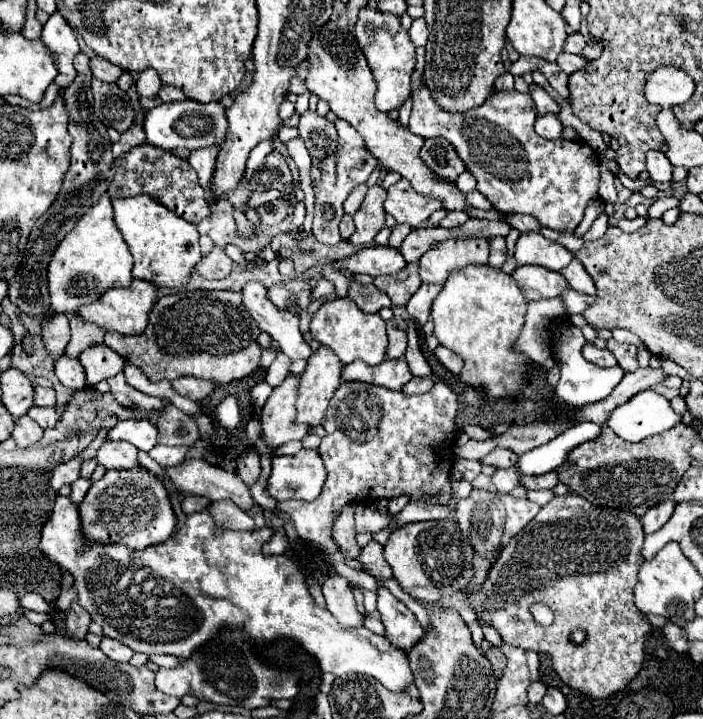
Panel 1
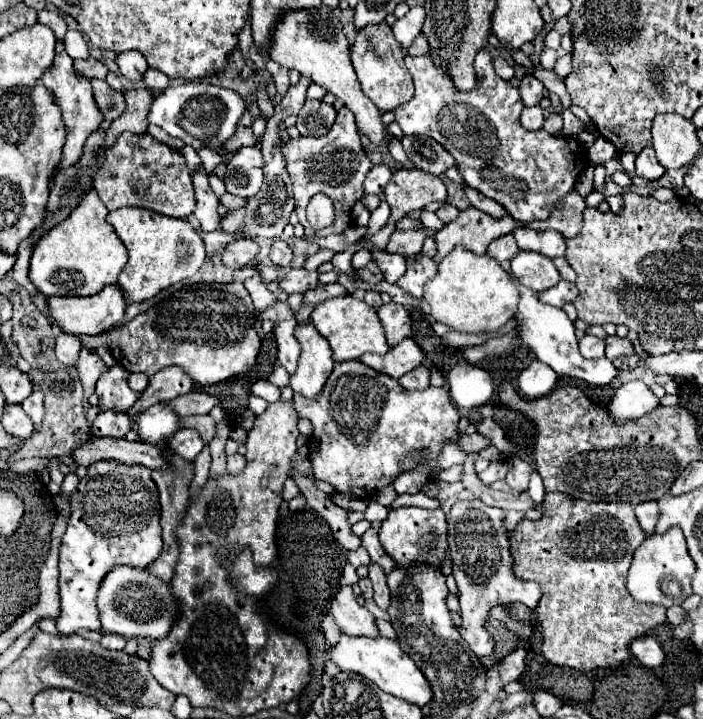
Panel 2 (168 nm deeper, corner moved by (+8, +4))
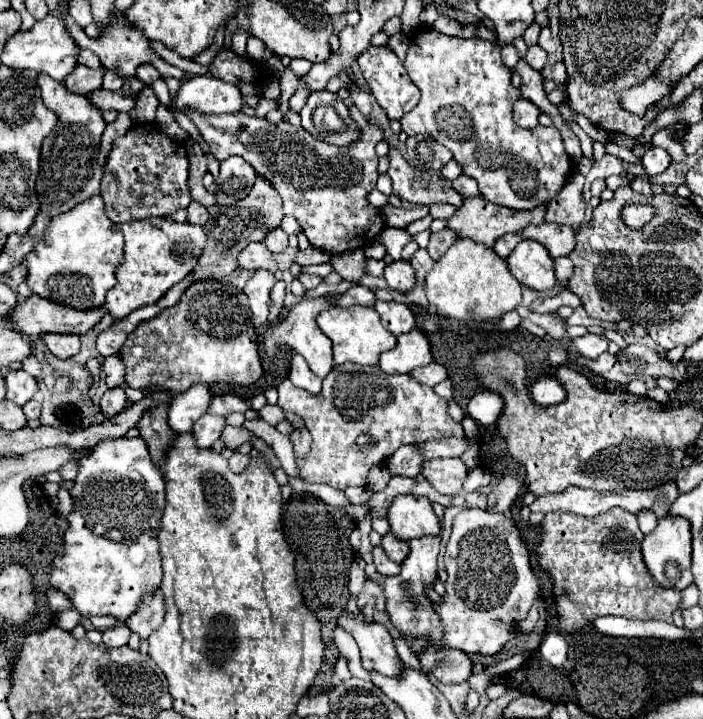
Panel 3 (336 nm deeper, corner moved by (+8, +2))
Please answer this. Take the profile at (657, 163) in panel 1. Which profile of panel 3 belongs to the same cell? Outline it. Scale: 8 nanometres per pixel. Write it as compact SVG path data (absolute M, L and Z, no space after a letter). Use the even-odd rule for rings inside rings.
M649 149L641 159L641 165L649 177L663 173L669 167L669 163L671 161L669 161L667 153L663 153L663 149Z

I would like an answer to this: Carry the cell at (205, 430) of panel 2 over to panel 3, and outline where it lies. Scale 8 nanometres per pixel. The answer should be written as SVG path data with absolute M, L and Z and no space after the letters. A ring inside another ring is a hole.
M225 425L223 431L221 431L221 441L225 443L227 449L235 449L239 447L241 443L247 443L251 439L251 431L247 431L245 427L231 427L231 425Z

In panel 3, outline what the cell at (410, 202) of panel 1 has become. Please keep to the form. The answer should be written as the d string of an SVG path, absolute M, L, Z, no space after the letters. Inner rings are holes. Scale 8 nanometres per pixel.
M397 149L389 151L391 167L387 175L393 183L393 195L397 195L401 201L409 201L411 205L433 205L433 203L449 203L459 207L463 203L463 197L455 193L455 189L439 179L437 173L423 173L401 157Z

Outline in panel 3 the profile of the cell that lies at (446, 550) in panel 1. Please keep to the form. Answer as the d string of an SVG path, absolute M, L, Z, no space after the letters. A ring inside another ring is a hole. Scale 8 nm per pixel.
M399 495L387 511L391 533L401 541L439 535L439 519L427 497Z

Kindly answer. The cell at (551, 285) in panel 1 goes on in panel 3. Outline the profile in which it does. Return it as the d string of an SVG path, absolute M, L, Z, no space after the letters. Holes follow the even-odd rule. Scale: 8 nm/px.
M523 239L509 255L507 265L515 279L533 291L549 291L557 283L553 273L553 259L537 241Z

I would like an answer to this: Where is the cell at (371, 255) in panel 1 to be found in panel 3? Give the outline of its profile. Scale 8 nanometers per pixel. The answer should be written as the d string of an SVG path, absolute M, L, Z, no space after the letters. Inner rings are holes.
M393 261L385 267L385 281L391 289L395 291L409 291L415 287L415 277L413 277L413 269L411 269L411 263L409 261Z

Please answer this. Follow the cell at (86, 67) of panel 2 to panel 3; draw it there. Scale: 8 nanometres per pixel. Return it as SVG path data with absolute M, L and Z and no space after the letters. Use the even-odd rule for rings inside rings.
M77 65L73 69L73 73L69 73L65 77L65 85L71 93L91 93L93 89L99 89L101 87L101 81L103 81L103 75L105 75L105 69L99 67L99 69L89 69L85 65Z

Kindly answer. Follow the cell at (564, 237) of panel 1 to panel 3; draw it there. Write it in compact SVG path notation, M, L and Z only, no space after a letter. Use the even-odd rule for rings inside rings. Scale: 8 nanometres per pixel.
M575 173L571 181L551 199L545 213L545 223L569 225L577 229L585 219L585 201L583 201L583 183L585 177Z

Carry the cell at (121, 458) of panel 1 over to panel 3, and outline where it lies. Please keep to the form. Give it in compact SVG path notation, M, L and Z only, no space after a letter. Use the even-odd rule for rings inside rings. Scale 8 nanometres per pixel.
M121 387L109 389L103 397L101 397L101 413L105 419L111 419L115 415L119 415L123 409L127 407L127 397L123 393Z

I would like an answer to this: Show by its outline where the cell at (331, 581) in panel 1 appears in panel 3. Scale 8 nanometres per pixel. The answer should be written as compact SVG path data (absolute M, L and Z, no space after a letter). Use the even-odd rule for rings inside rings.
M343 611L339 617L337 617L337 625L341 629L345 629L349 635L353 635L353 639L357 641L359 649L361 649L361 663L363 663L363 669L367 671L377 671L381 675L387 675L387 677L397 677L399 675L399 669L401 669L401 659L397 657L397 651L393 647L393 637L389 635L387 627L377 623L377 621L365 621L365 615L363 613L349 613L349 611Z

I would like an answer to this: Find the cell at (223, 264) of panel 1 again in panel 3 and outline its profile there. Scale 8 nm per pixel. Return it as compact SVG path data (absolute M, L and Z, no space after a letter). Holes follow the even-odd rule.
M251 243L247 245L239 255L237 255L237 263L241 269L249 269L249 271L255 271L255 269L267 269L267 271L275 271L277 269L277 263L275 263L275 257L267 251L267 247L263 243Z

